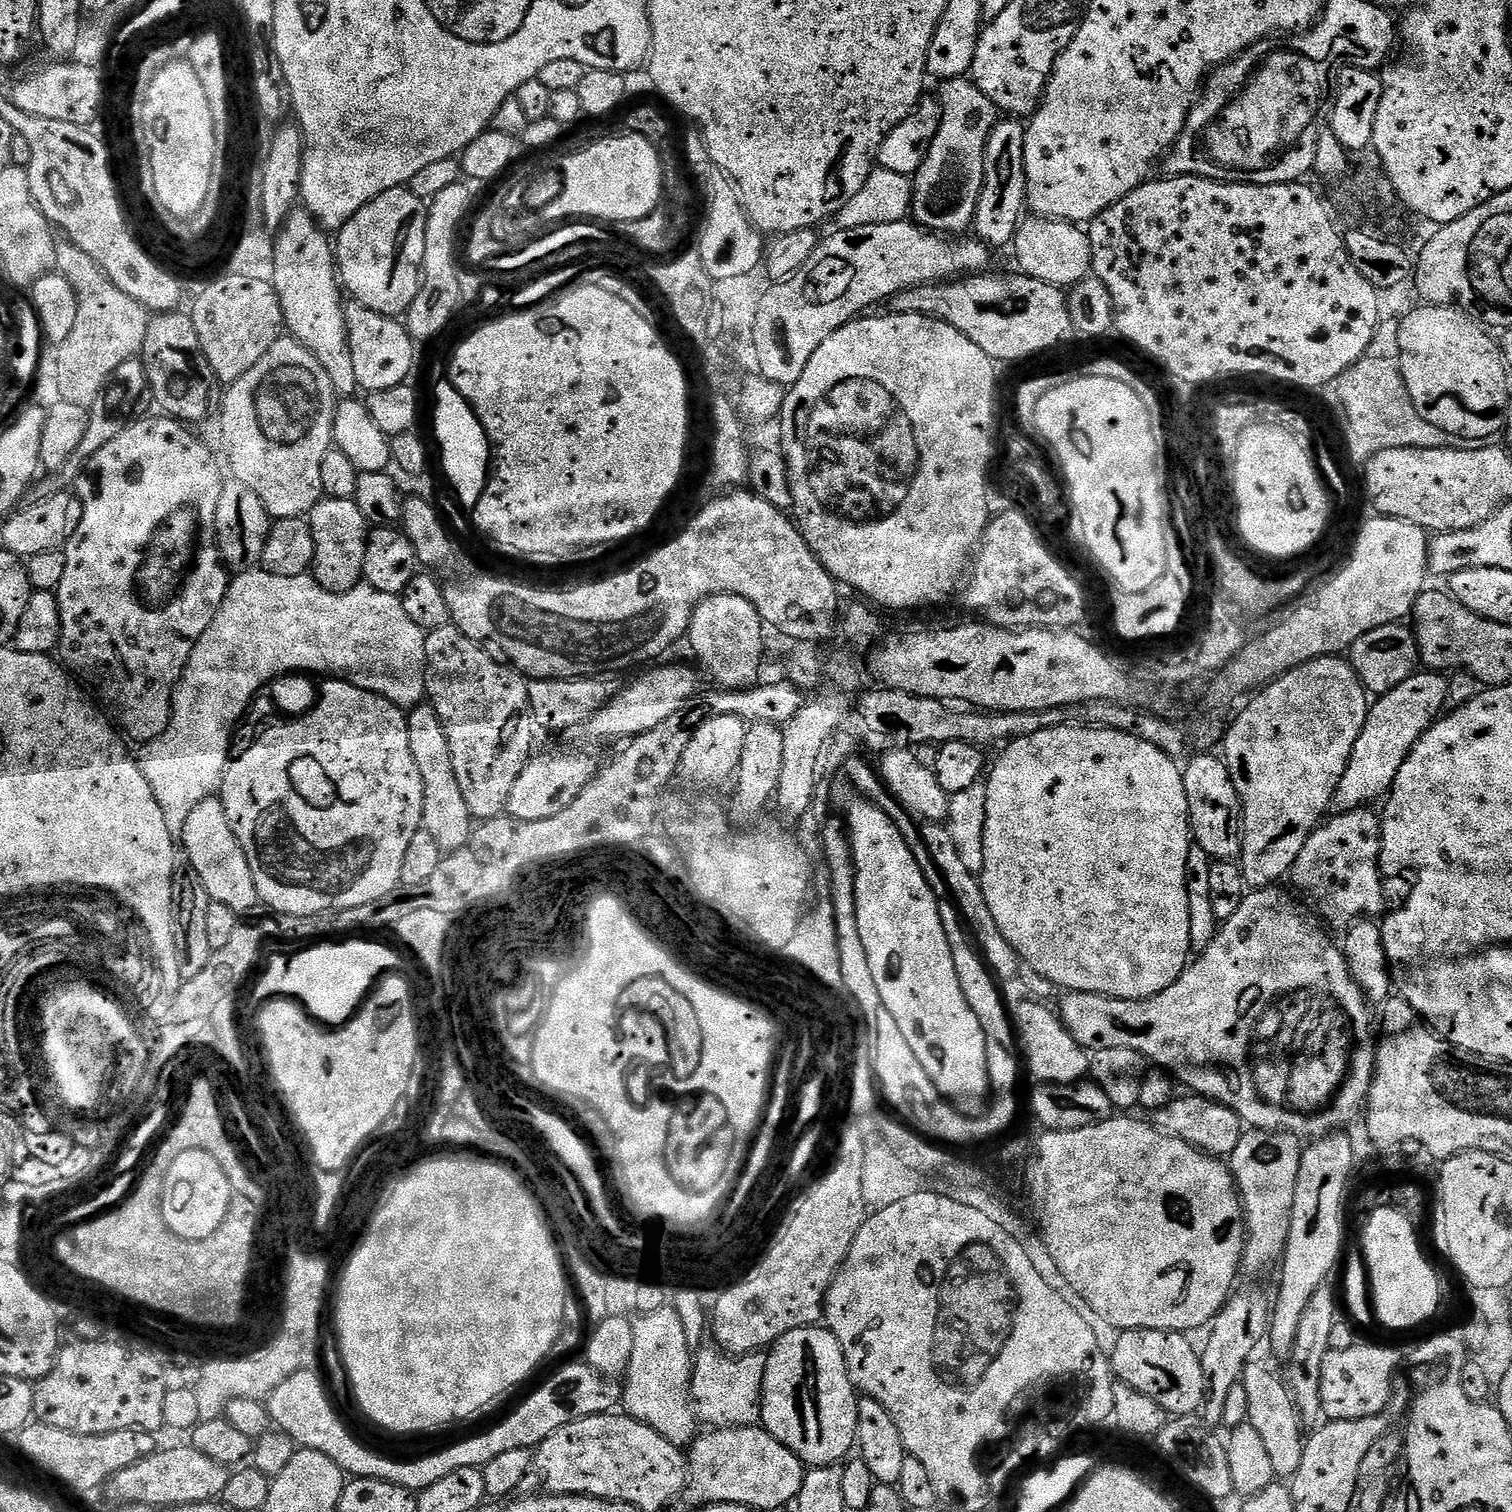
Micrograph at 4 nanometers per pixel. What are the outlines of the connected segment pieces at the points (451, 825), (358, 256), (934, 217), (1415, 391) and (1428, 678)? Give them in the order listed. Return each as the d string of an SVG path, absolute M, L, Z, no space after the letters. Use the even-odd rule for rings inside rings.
M425 702L416 705L407 713L407 717L410 754L414 754L414 766L418 766L418 774L422 774L422 828L440 842L445 853L451 854L468 843L472 836L474 818L466 806L466 798L462 798L462 786L458 786L458 777L454 774L450 742L446 742L446 730L442 730L442 722L431 704Z
M407 187L391 188L378 198L374 198L362 210L354 214L334 236L334 255L336 270L343 291L352 295L351 299L357 304L366 306L383 316L400 318L408 311L408 307L416 301L416 295L422 290L422 269L426 254L426 222L428 209L425 201L419 200Z
M971 79L945 80L940 86L938 134L934 134L934 142L912 180L910 216L933 234L960 238L972 227L984 181L984 151L990 130L997 122L998 110Z
M1417 306L1398 323L1400 373L1406 382L1406 390L1414 402L1414 410L1418 410L1418 414L1422 414L1422 418L1430 422L1430 426L1438 426L1438 430L1461 436L1464 440L1484 442L1487 441L1484 440L1487 436L1492 436L1495 432L1497 435L1504 426L1504 411L1510 406L1508 400L1510 372L1504 367L1499 343L1495 339L1491 340L1487 336L1489 333L1473 317L1457 307Z
M1417 670L1406 678L1406 682L1398 682L1394 690L1371 701L1358 742L1354 742L1346 770L1334 790L1331 807L1333 813L1372 806L1376 799L1379 801L1387 797L1392 791L1394 778L1398 778L1398 770L1402 770L1402 762L1406 762L1412 747L1444 712L1447 689L1448 680L1441 673Z

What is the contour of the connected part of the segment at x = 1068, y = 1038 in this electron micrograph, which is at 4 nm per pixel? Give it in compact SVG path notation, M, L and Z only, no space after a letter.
M1024 998L1014 1008L1014 1028L1018 1033L1018 1044L1024 1047L1024 1056L1028 1059L1028 1068L1037 1077L1037 1081L1045 1084L1075 1084L1088 1076L1089 1053L1066 1030L1059 1015L1052 1012L1047 1003Z

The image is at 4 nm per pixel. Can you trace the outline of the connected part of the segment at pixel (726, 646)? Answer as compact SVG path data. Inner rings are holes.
M708 596L692 612L686 644L696 655L699 671L716 688L751 688L761 679L760 660L765 659L761 641L762 620L746 598Z

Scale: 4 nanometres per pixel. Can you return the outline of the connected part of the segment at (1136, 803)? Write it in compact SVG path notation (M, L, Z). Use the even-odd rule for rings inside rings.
M1061 726L1042 730L1038 734L1030 734L1011 741L1001 752L1004 753L997 758L996 765L993 768L991 765L986 776L988 789L986 790L986 826L984 827L984 869L978 873L978 879L982 894L986 898L986 906L990 906L990 914L994 914L994 922L998 922L998 930L1002 930L1002 938L1006 938L1006 942L1010 942L1010 946L1014 946L1014 950L1019 954L1023 963L1029 964L1034 970L1038 970L1038 974L1042 974L1042 978L1046 978L1060 990L1089 992L1090 994L1109 996L1119 1000L1141 1000L1142 998L1150 998L1154 994L1162 994L1162 990L1166 990L1166 986L1174 986L1176 979L1188 967L1190 957L1194 952L1190 942L1190 898L1186 890L1186 858L1188 851L1194 847L1194 841L1192 827L1188 821L1186 786L1184 785L1181 765L1173 757L1167 756L1162 750L1158 750L1158 746L1146 742L1141 736L1135 735L1131 731L1119 732L1113 728L1094 728L1091 726Z

